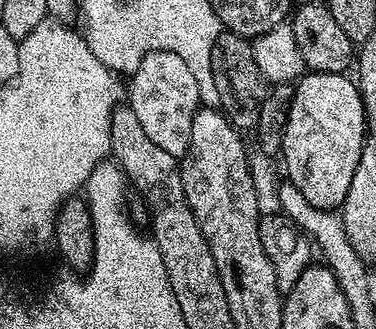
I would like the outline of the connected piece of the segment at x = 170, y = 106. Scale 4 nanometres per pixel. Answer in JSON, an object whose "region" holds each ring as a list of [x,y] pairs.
{"region":[[[151,51],[142,57],[138,69],[132,72],[130,82],[126,87],[126,103],[134,109],[134,114],[138,116],[138,121],[142,124],[142,130],[154,145],[159,145],[166,149],[166,153],[182,157],[188,152],[188,134],[192,124],[192,113],[201,106],[198,93],[198,81],[194,81],[194,73],[190,73],[186,61],[178,57],[178,53],[169,51]]]}

